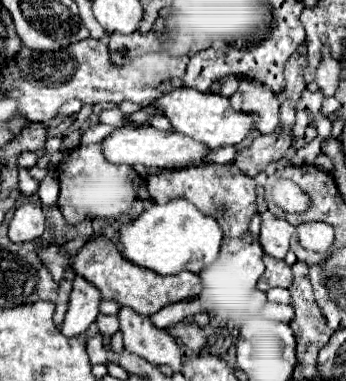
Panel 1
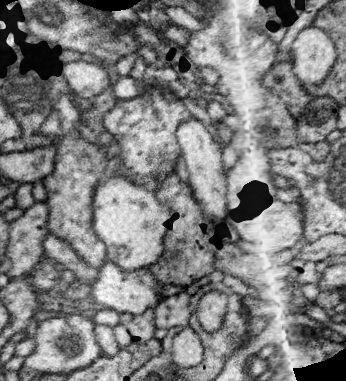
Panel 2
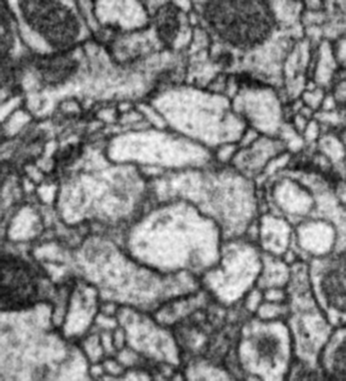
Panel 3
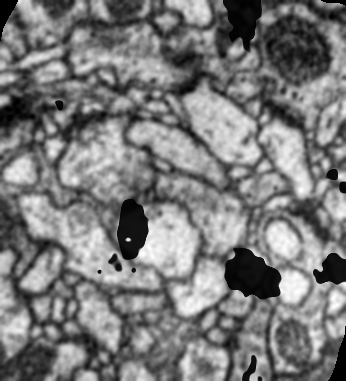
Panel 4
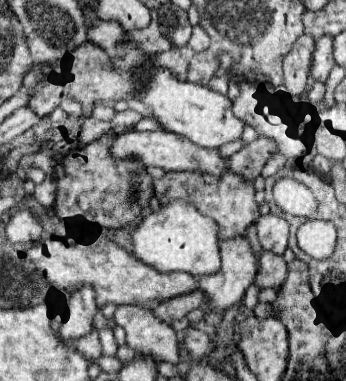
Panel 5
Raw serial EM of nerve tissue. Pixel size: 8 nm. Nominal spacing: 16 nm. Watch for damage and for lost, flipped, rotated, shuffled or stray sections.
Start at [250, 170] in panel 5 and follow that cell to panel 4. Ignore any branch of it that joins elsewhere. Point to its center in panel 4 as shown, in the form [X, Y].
[253, 191]

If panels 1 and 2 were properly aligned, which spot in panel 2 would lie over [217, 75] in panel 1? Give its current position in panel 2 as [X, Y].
[293, 179]

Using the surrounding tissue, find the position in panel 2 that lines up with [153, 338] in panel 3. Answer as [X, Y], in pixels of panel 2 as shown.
[29, 244]

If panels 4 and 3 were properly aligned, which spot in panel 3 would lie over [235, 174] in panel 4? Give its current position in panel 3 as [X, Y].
[225, 153]

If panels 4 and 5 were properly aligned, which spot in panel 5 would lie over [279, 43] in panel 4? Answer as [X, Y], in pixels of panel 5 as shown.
[220, 15]

